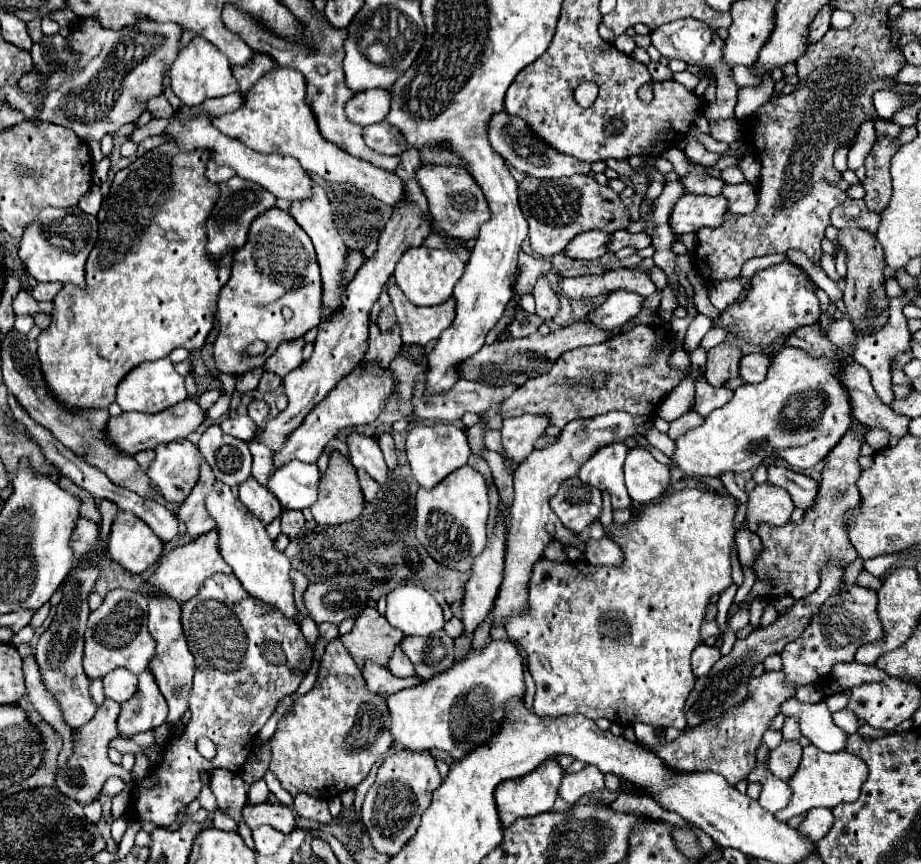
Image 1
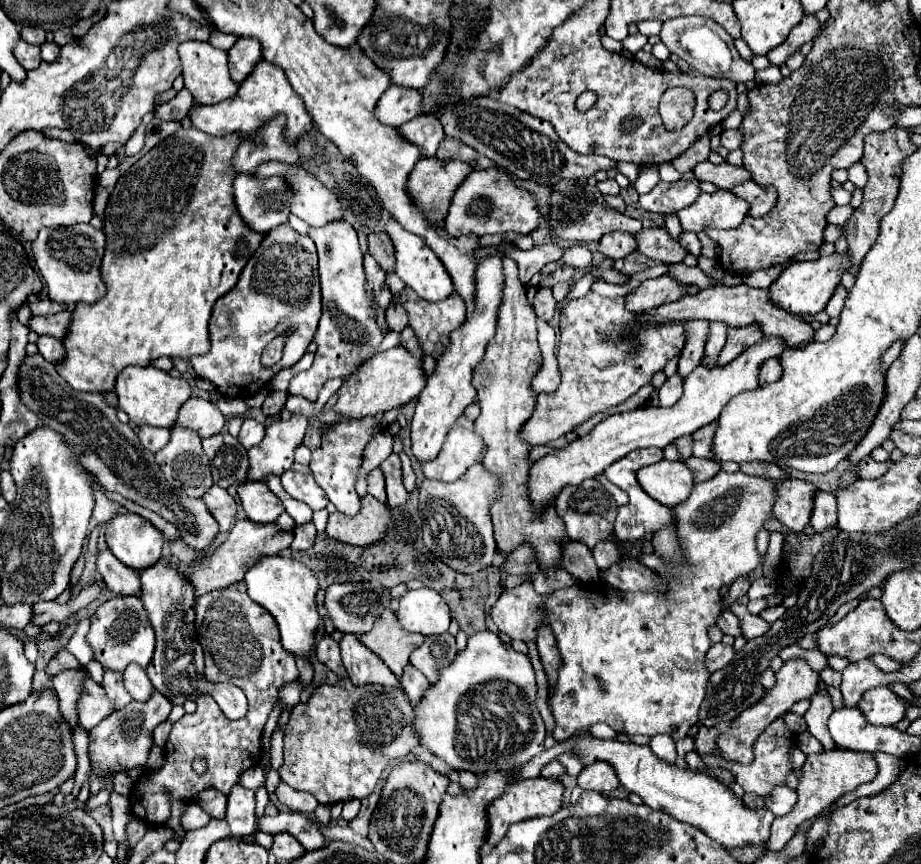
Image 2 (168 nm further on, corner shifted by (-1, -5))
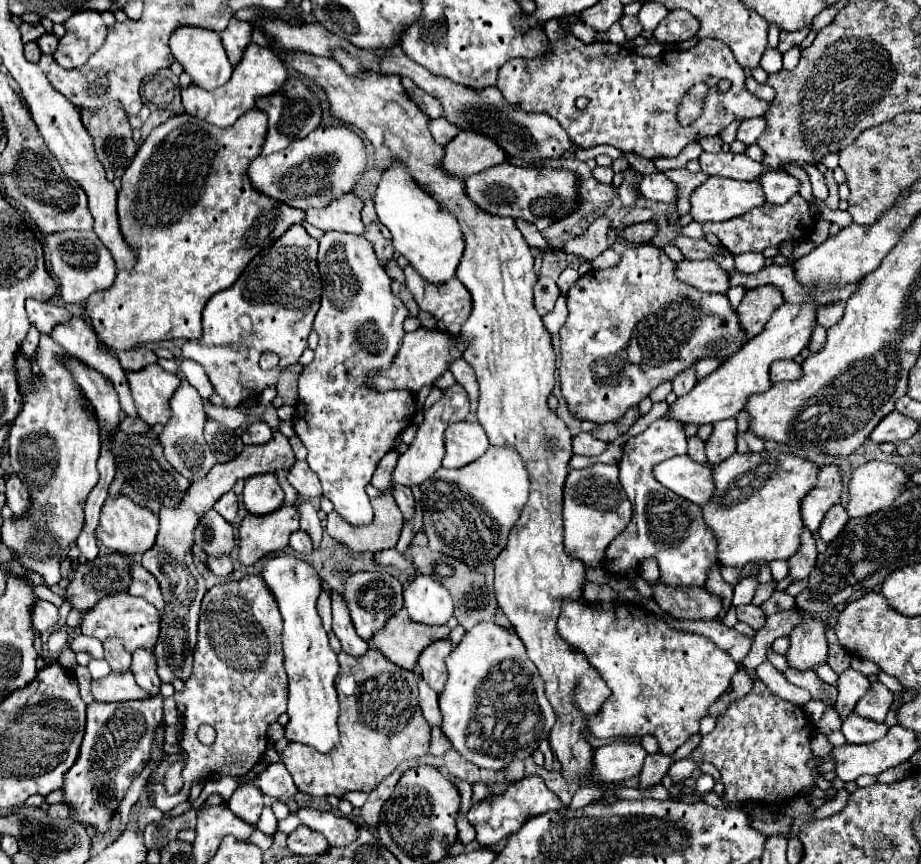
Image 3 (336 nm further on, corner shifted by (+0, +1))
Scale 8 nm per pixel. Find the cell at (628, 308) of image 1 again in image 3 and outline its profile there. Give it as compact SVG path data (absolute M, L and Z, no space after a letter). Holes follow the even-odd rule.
M682 260L676 264L674 276L700 292L726 292L730 288L728 274L712 260Z

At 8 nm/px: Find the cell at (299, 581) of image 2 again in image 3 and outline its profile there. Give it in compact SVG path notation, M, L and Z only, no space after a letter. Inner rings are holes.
M278 554L270 558L262 572L262 580L278 602L284 630L282 630L282 646L286 656L286 672L288 672L288 716L286 738L290 742L302 742L306 746L316 748L318 752L330 752L338 742L338 698L334 690L334 678L340 672L340 664L336 654L328 644L326 630L322 628L322 620L316 610L316 600L322 592L322 578L314 570L312 564L294 558L290 554Z

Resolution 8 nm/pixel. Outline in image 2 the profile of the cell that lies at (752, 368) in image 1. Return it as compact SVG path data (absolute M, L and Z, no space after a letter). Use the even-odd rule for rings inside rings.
M771 358L771 360L767 360L767 362L761 366L759 384L761 384L761 386L767 386L767 384L771 384L771 382L777 382L781 376L783 376L783 368L781 368L779 360L777 360L777 358Z

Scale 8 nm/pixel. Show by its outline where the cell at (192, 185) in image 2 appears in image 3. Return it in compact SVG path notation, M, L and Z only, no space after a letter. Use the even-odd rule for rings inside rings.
M252 110L242 114L242 118L238 118L232 126L228 128L216 128L210 126L206 122L202 122L200 118L190 118L188 114L178 114L172 116L170 120L166 120L162 126L158 126L156 130L152 130L152 134L142 142L140 150L136 152L132 164L126 168L124 176L122 176L122 188L118 190L118 222L120 222L120 230L122 236L126 240L126 244L132 250L138 250L138 260L134 264L132 270L118 270L114 284L108 290L96 292L88 298L86 302L86 312L90 316L90 324L98 336L98 342L108 348L108 350L132 350L136 346L144 346L144 344L156 344L156 342L164 342L164 340L194 340L202 336L202 310L206 306L206 302L220 290L230 288L238 276L242 274L242 270L246 268L246 264L266 246L270 246L270 242L274 242L274 238L280 238L288 226L298 224L304 218L302 210L294 210L286 204L274 202L272 198L266 198L264 194L258 194L252 186L250 180L246 178L246 166L250 166L250 162L260 154L262 142L266 138L266 114L262 114L260 110Z

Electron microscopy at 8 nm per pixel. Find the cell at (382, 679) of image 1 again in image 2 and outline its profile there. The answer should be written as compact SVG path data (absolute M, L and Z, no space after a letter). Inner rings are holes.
M345 634L339 648L343 666L347 668L353 684L383 684L389 688L399 688L399 680L393 676L393 672L383 664L383 660L379 660L379 656L375 656L375 652L363 646L355 634Z

